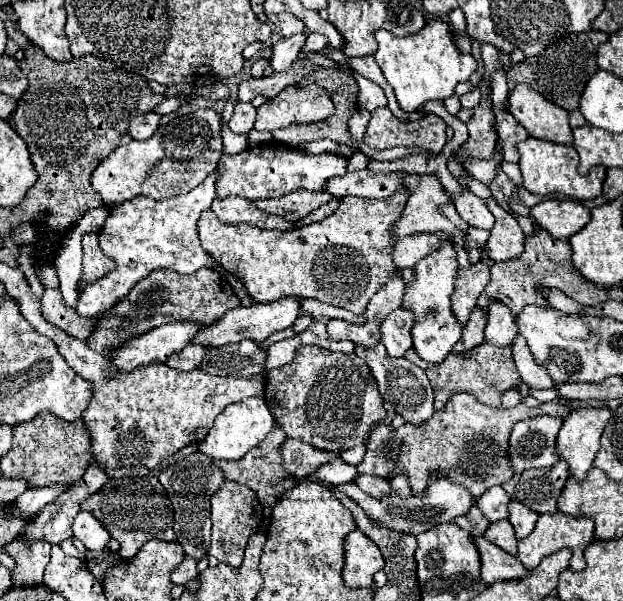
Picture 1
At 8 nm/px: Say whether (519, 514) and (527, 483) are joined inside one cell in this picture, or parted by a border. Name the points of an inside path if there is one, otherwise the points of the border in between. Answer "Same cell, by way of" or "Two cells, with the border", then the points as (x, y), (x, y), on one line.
Two cells, with the border (513, 498), (523, 502), (528, 508), (531, 508), (539, 515)

